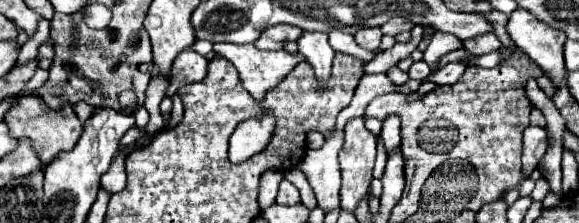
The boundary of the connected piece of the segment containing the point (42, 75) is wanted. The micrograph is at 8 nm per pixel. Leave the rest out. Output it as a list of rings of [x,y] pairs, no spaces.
[[[37,67],[33,77],[25,85],[25,93],[29,93],[34,89],[41,87],[49,78],[48,71]]]

